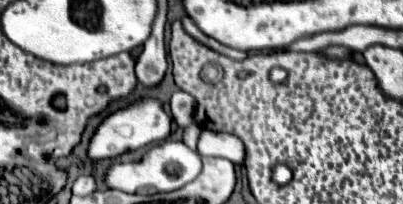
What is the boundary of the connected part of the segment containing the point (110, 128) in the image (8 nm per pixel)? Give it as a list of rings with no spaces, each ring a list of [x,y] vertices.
[[[144,99],[138,103],[132,103],[130,107],[116,111],[112,115],[108,115],[100,127],[96,129],[90,147],[88,147],[88,155],[92,159],[114,159],[120,157],[128,151],[136,151],[144,145],[156,143],[156,141],[164,141],[170,135],[170,115],[166,115],[166,111],[162,109],[162,105],[156,99]]]

